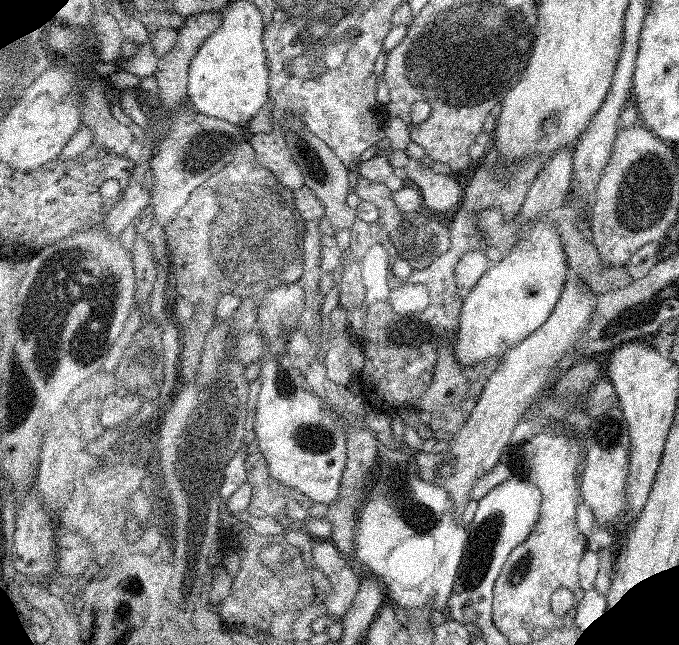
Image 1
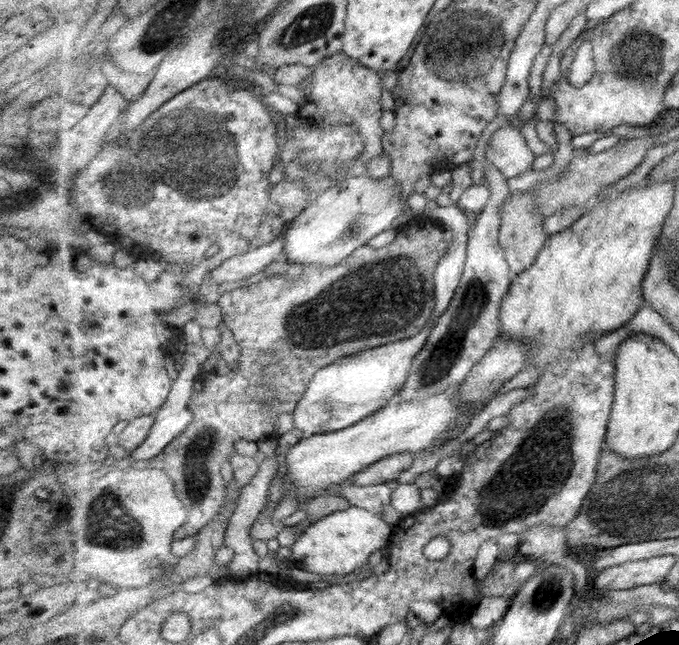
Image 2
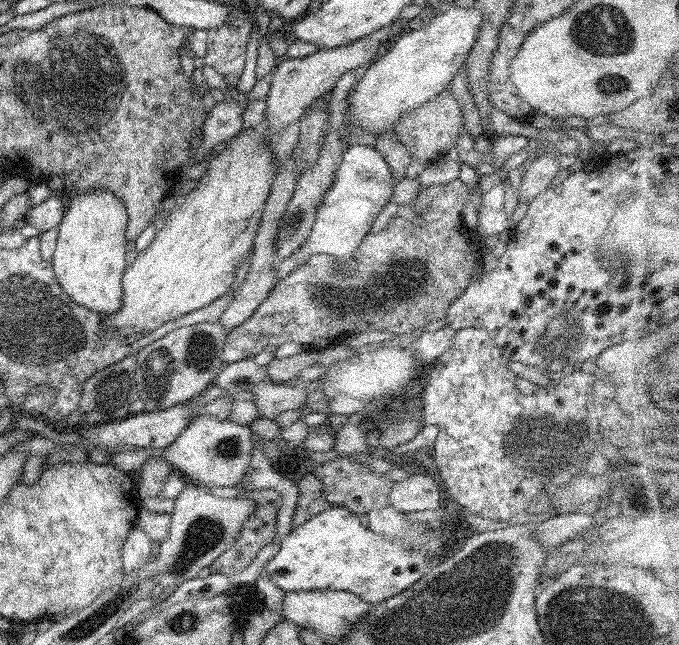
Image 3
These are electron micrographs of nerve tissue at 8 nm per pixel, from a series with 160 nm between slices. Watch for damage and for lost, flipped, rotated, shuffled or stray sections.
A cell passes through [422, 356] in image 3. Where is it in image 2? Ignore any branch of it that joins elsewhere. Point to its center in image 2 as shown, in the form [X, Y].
[239, 269]

